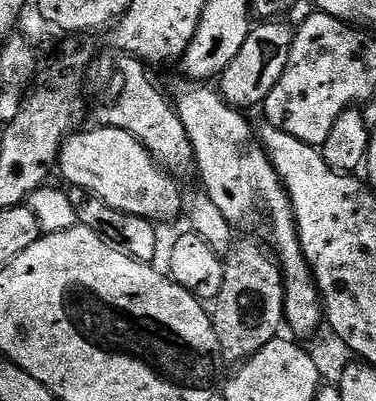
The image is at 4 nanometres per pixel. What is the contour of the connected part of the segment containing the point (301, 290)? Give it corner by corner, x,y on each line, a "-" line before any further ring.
185,83
178,89
178,94
172,97
172,104
175,109
178,110
178,118
180,123
184,123
184,131
188,131
188,139
192,143
192,151
194,152
194,163
196,166
196,173
202,176
202,181
200,181
201,188
205,189
206,194
212,199
212,203
216,203
216,207
220,207
220,212
224,214
224,219
228,219
230,224
237,227
239,230
247,229
247,234
257,235
269,248
272,250
277,262
282,267
282,278
286,281
286,316
284,318
285,324
288,329
291,329
293,336
298,339
303,339
302,337
310,337
318,329
318,324
321,326
324,321
324,314
322,311
322,298
318,296
318,284
314,282
314,273
310,270
310,264
308,259
304,255
304,251
300,247
300,239
298,238
298,228
296,227
296,219
294,218
294,208
290,202
290,196
286,193
286,188
282,186
282,180
280,175
276,175
276,171
272,167
272,163
268,159
266,150
263,149
259,134
256,129
246,122
247,114
245,112
239,111
235,106
230,105
227,101
222,98
221,92
215,91
214,93
209,88
211,87
206,83

